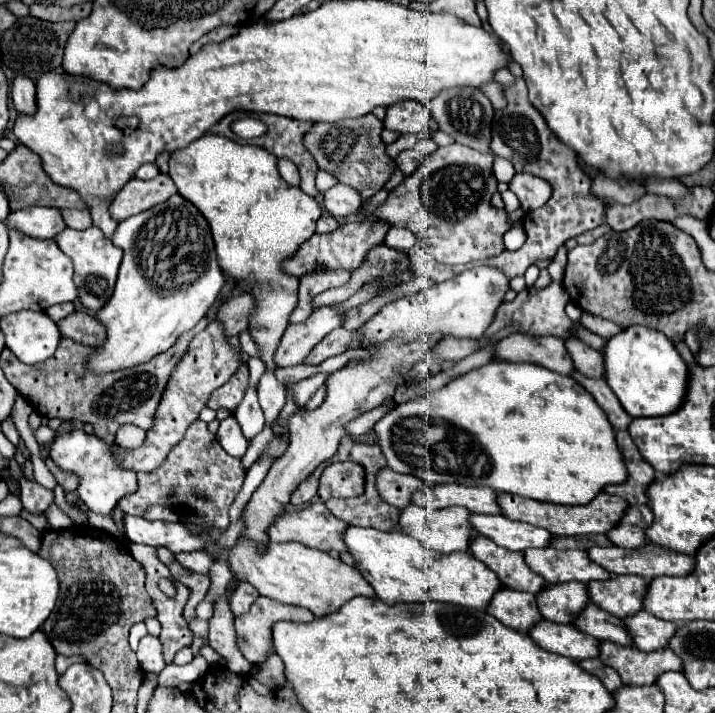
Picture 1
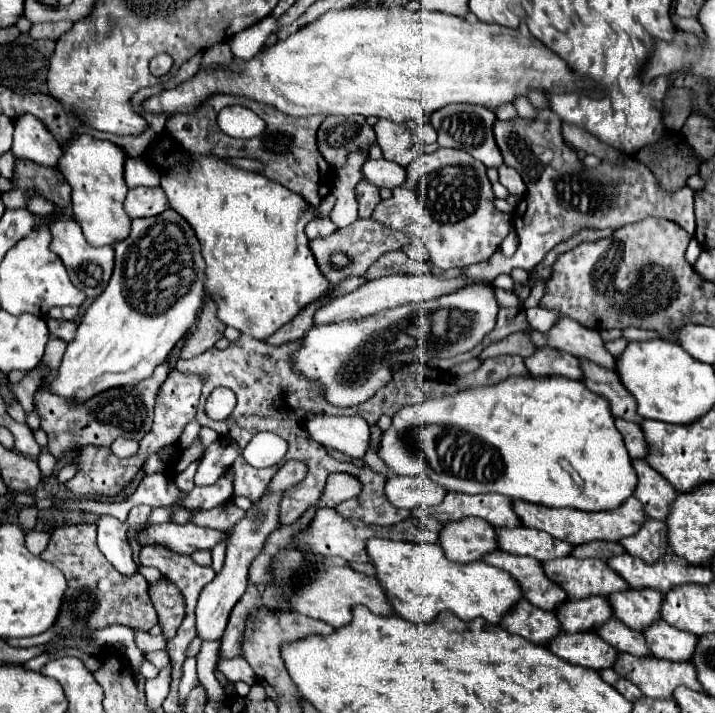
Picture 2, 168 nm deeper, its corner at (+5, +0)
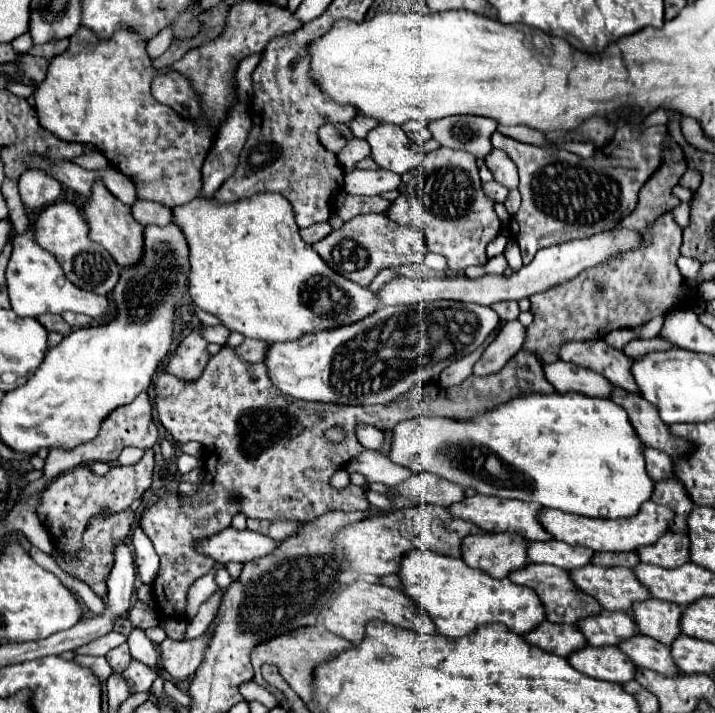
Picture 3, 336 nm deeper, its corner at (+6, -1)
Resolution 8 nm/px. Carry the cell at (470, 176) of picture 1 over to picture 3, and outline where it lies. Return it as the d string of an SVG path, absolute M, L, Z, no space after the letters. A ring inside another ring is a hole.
M439 148L435 152L425 154L423 162L403 176L403 182L399 186L399 198L395 202L391 202L391 206L385 214L387 214L387 218L391 218L397 224L423 230L423 234L427 238L429 252L435 252L435 254L441 254L441 256L447 254L449 270L459 272L465 266L487 262L485 246L501 230L501 222L499 222L493 206L495 206L495 200L487 198L483 188L481 188L481 178L479 178L479 168L475 164L475 158L471 154L465 154L463 150Z

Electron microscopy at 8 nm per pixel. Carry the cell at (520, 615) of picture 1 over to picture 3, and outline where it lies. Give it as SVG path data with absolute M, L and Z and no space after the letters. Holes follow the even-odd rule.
M543 620L531 632L525 634L525 640L533 646L539 646L545 652L553 652L557 656L567 658L571 652L585 646L585 636L571 624L553 624Z

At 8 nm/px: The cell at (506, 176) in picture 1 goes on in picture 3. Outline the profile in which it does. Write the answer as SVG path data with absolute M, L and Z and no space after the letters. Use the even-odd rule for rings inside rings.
M449 116L429 124L433 138L453 150L465 150L475 158L487 158L493 150L491 134L495 132L497 122L493 118L481 116Z

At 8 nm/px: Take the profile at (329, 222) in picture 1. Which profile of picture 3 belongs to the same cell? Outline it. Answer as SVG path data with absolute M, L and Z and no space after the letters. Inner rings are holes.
M327 222L313 224L313 226L309 226L309 228L303 228L303 230L301 230L301 238L303 238L307 244L315 244L317 240L325 238L327 234L331 234L331 230L333 230L333 228L331 228Z

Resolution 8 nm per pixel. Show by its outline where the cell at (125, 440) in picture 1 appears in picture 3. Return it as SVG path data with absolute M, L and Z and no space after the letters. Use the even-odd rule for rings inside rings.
M125 448L125 450L119 454L117 462L119 462L119 464L137 464L137 462L141 460L141 456L143 456L143 450L137 450L137 448Z

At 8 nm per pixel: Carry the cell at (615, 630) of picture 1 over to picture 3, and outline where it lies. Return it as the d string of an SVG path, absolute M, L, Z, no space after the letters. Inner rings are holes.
M635 634L629 640L619 642L619 650L625 652L641 668L649 668L659 674L677 674L679 672L671 660L669 646L655 642L649 636Z

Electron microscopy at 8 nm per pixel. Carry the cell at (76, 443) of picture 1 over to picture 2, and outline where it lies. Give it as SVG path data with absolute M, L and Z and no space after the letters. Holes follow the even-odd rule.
M102 515L98 521L98 547L104 553L104 557L124 575L132 577L138 573L138 565L134 561L132 547L126 537L126 527L118 519L110 515Z

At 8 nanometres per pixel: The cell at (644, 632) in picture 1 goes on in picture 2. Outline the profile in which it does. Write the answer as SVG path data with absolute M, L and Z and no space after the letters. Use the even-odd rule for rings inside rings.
M656 621L648 631L644 631L644 637L652 655L666 661L690 661L698 643L698 637L674 629L666 621Z

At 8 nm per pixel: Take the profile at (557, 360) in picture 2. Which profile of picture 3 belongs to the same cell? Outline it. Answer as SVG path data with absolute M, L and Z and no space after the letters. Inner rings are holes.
M563 360L545 364L543 372L557 392L581 392L593 398L609 398L613 388L613 384L601 374Z

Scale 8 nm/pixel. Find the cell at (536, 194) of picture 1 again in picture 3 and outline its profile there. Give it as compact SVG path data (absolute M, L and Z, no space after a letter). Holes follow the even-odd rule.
M493 150L493 152L485 158L485 164L487 164L487 168L493 172L493 178L495 178L499 184L503 184L503 186L509 188L509 190L515 190L515 188L517 188L517 182L519 182L517 166L513 164L511 158L507 158L505 152Z

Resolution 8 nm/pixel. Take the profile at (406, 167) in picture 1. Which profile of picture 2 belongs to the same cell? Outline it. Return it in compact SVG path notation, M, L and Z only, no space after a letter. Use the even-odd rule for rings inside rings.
M380 119L374 125L374 133L376 133L376 143L384 153L384 159L408 167L410 161L418 157L418 153L412 151L416 141L416 129L418 125L414 121L406 121L406 125L394 125L392 121Z

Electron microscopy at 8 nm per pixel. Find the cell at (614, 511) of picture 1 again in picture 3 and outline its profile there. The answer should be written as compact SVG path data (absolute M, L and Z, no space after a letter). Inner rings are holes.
M645 502L641 510L633 518L615 518L615 520L603 520L603 518L585 518L585 516L573 516L565 514L561 510L549 510L543 508L537 514L541 526L553 536L559 538L561 542L573 544L573 546L587 546L595 552L601 550L611 550L611 552L625 552L625 550L635 550L639 546L653 544L665 530L669 518L673 518L673 510L667 506L657 506L655 502Z

